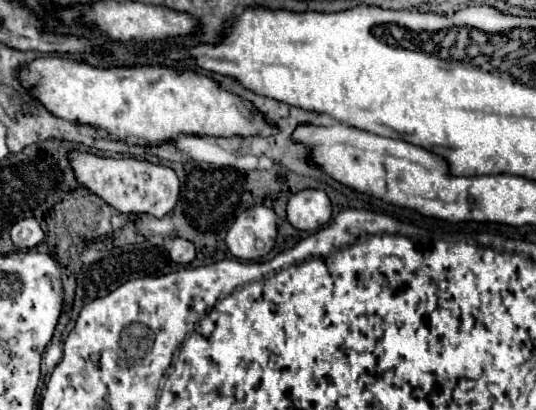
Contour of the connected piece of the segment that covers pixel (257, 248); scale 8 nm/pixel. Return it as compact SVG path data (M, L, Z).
M258 205L240 213L226 235L230 253L242 261L268 255L276 241L276 215L272 209Z

